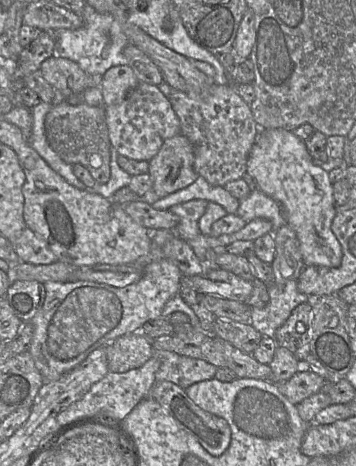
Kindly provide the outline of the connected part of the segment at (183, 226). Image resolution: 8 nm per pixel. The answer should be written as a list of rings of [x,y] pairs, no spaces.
[[[190,200],[171,206],[168,210],[179,218],[178,224],[172,228],[174,235],[183,239],[193,250],[198,259],[205,265],[207,249],[196,239],[200,233],[198,221],[204,214],[209,201]]]

